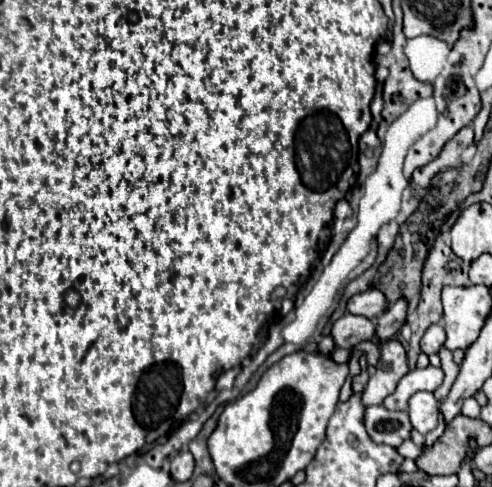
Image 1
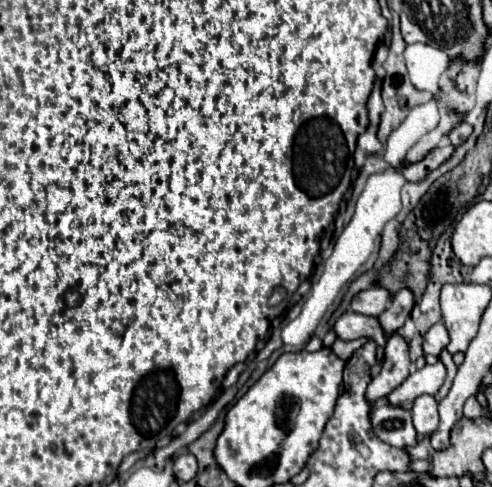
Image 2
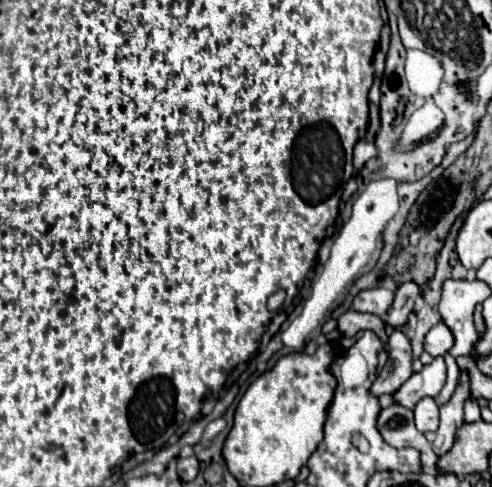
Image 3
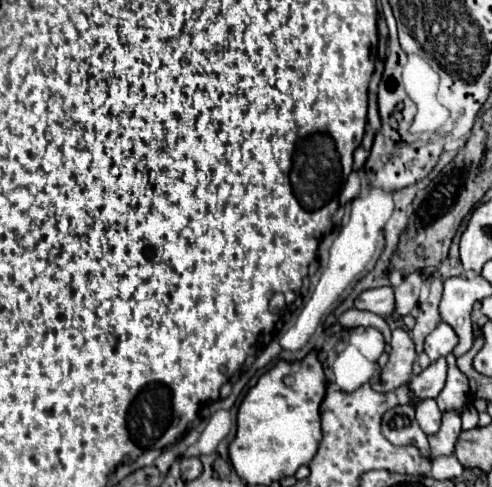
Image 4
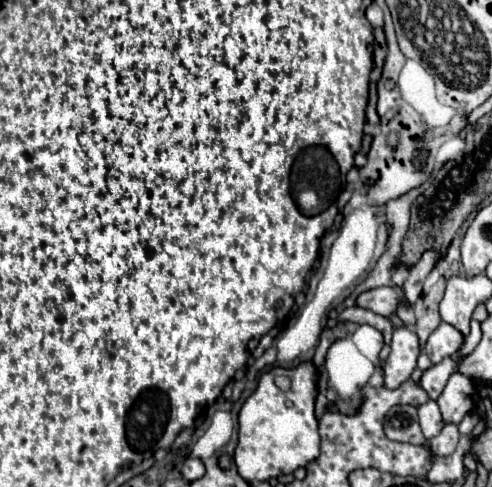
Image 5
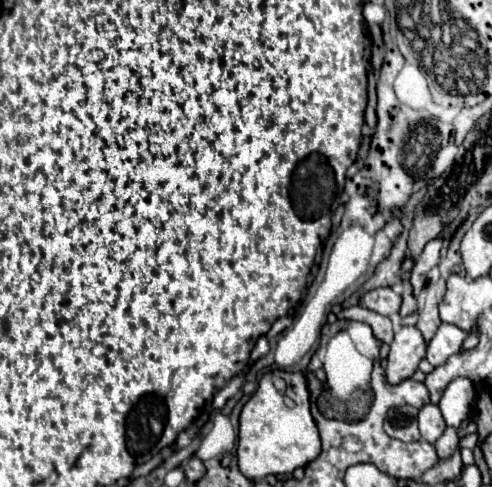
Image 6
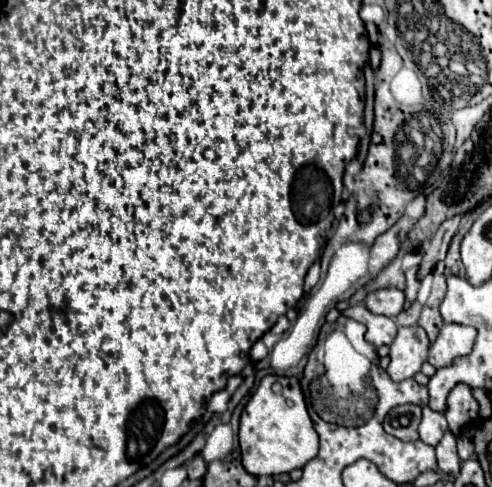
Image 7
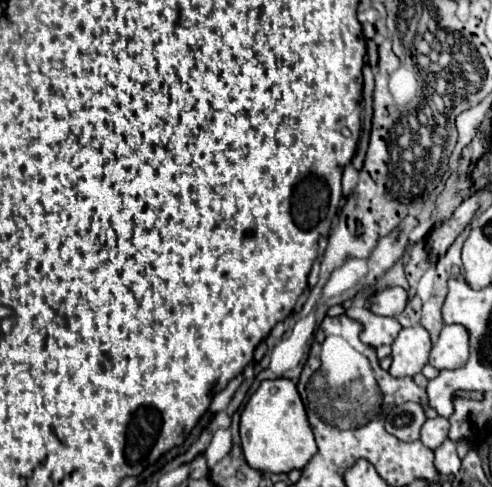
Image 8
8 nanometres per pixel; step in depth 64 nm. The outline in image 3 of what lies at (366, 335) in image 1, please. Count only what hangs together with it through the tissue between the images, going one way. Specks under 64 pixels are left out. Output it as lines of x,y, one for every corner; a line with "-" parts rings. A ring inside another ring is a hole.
348,310
338,318
338,330
346,338
354,338
362,330
372,330
372,332
376,332
376,336
380,336
382,344
388,342
386,324
382,322
382,318
378,318
374,314
362,314
356,310

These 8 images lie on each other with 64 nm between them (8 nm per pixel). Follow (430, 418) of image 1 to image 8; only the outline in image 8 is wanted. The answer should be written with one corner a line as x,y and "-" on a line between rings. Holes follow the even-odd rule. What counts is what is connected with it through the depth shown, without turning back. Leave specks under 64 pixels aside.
436,416
436,418
428,418
422,426
422,432
420,432
420,442
428,448
438,448
446,438
448,438
448,420
442,418
442,416

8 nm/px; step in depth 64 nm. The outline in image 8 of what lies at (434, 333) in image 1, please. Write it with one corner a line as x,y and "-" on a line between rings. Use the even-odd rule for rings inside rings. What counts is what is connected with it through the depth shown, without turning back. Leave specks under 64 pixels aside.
446,324
440,332
438,342
432,346
430,364
438,370
460,368
470,356
468,330
460,324

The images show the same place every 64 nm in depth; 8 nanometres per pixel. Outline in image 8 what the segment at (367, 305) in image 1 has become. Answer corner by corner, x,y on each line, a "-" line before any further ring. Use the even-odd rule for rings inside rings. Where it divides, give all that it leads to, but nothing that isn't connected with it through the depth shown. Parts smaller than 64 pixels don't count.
384,288
376,292
370,300
370,310
378,316
398,316
408,302
408,294
404,288

